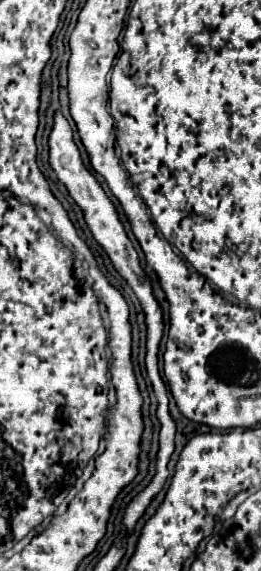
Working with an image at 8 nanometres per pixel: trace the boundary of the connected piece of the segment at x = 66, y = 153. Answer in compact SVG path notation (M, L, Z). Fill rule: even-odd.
M56 112L54 114L54 126L52 126L52 132L50 132L50 138L48 138L48 148L50 148L50 156L48 156L48 162L52 166L52 170L56 172L56 178L68 188L68 194L74 198L74 202L82 208L84 212L84 218L86 218L86 224L94 236L94 240L106 250L112 266L116 268L116 272L128 282L128 286L134 290L136 298L140 300L140 306L146 314L146 328L148 328L148 334L146 334L146 372L148 372L148 378L152 382L152 388L154 388L154 394L156 394L156 400L158 400L158 408L156 408L156 418L160 422L160 450L156 454L156 474L150 482L150 486L146 486L146 490L142 490L124 510L124 522L126 522L126 530L132 530L136 520L144 514L148 502L152 500L152 496L164 486L166 482L166 476L168 476L168 460L174 452L174 434L176 434L176 424L174 420L170 418L170 412L168 412L168 392L166 392L166 386L158 374L158 344L162 340L162 330L164 330L164 322L162 322L162 310L152 294L152 286L150 286L150 280L146 278L142 266L140 266L140 260L138 260L138 254L132 246L132 242L128 240L126 232L124 232L124 226L118 218L118 212L112 204L112 200L106 196L106 192L102 190L102 186L98 184L98 180L84 168L82 164L82 158L80 158L80 150L78 146L74 144L74 138L72 138L72 128L68 124L68 120L62 116L62 112Z

